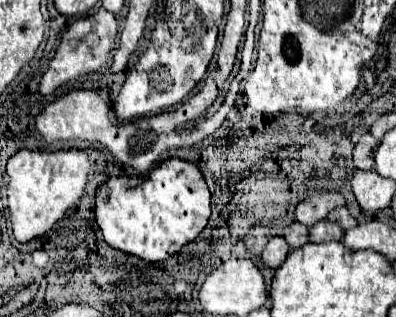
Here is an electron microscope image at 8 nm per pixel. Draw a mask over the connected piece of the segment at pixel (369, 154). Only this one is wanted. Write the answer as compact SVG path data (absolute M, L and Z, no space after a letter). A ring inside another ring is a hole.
M369 132L363 134L353 150L353 162L359 170L373 170L375 168L375 150L379 148L379 140L375 140Z

